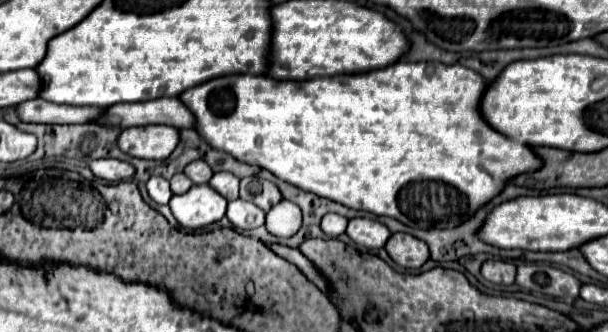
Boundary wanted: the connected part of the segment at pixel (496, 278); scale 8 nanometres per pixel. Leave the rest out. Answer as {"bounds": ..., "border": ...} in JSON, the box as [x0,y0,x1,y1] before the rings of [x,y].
{"bounds":[481,259,515,285],"border":[[[489,259],[489,261],[483,263],[481,273],[491,283],[499,283],[499,285],[511,285],[511,283],[515,283],[515,265],[507,263],[507,261]]]}

